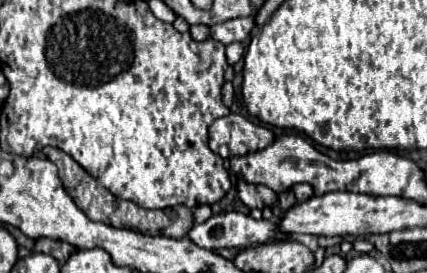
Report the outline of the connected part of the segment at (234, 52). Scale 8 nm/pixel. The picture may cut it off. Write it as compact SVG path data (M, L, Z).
M233 42L225 48L225 56L227 62L233 66L235 62L239 62L239 58L243 56L243 44L241 42Z

